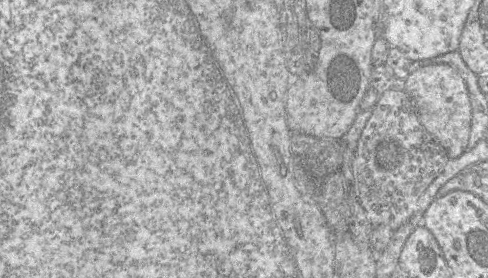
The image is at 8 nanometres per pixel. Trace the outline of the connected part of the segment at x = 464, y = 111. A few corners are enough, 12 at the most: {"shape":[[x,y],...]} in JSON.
{"shape":[[448,64],[412,71],[405,91],[450,159],[467,149],[471,103]]}

